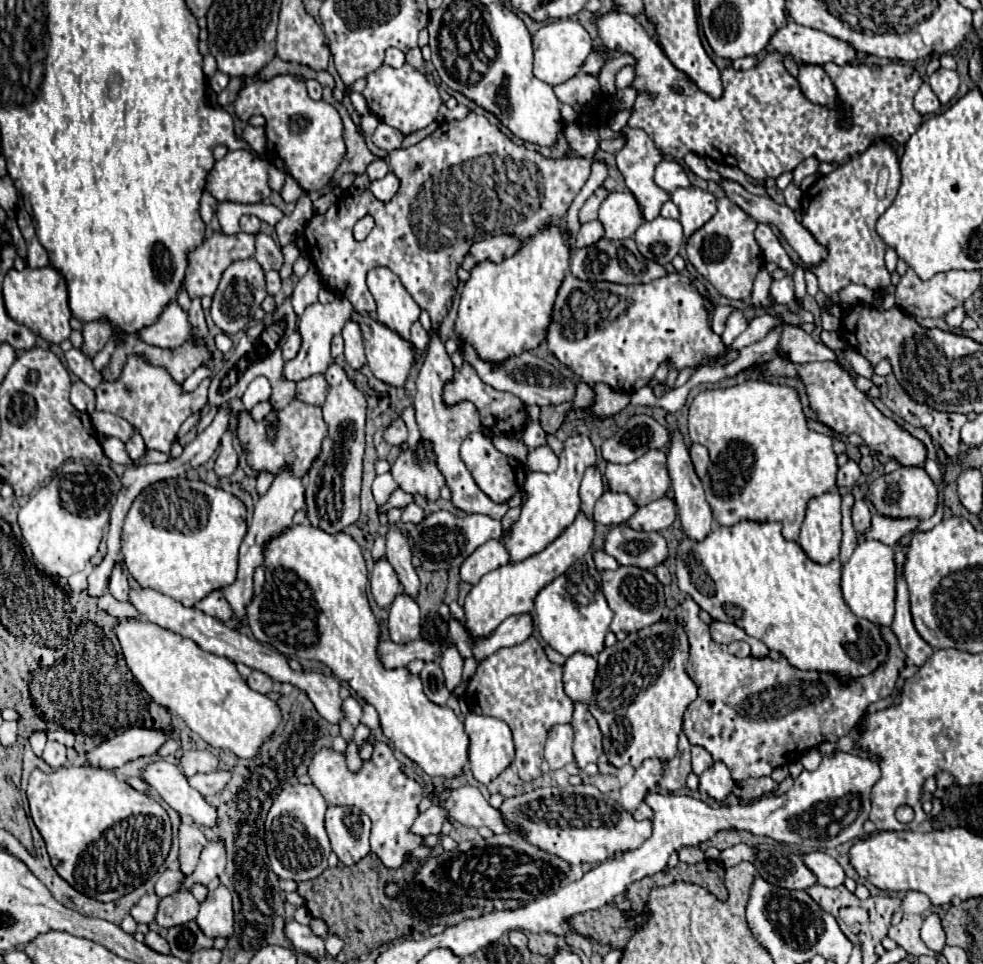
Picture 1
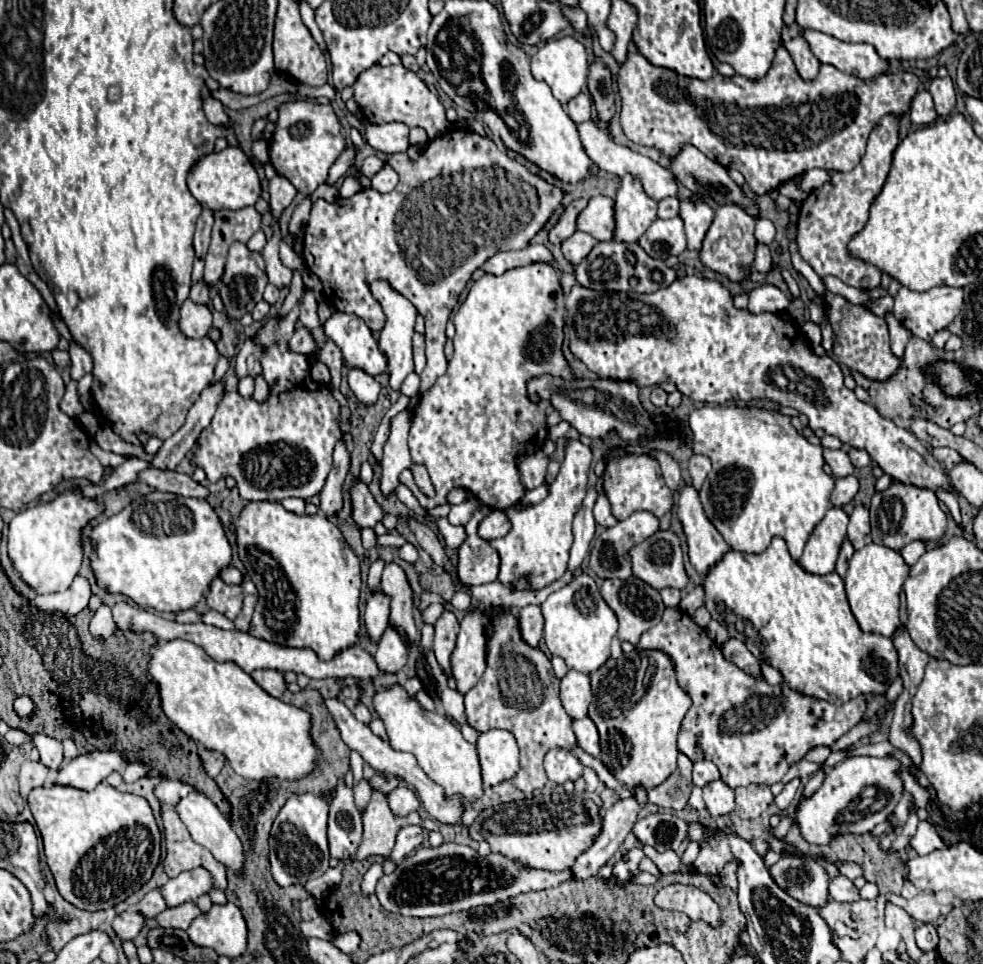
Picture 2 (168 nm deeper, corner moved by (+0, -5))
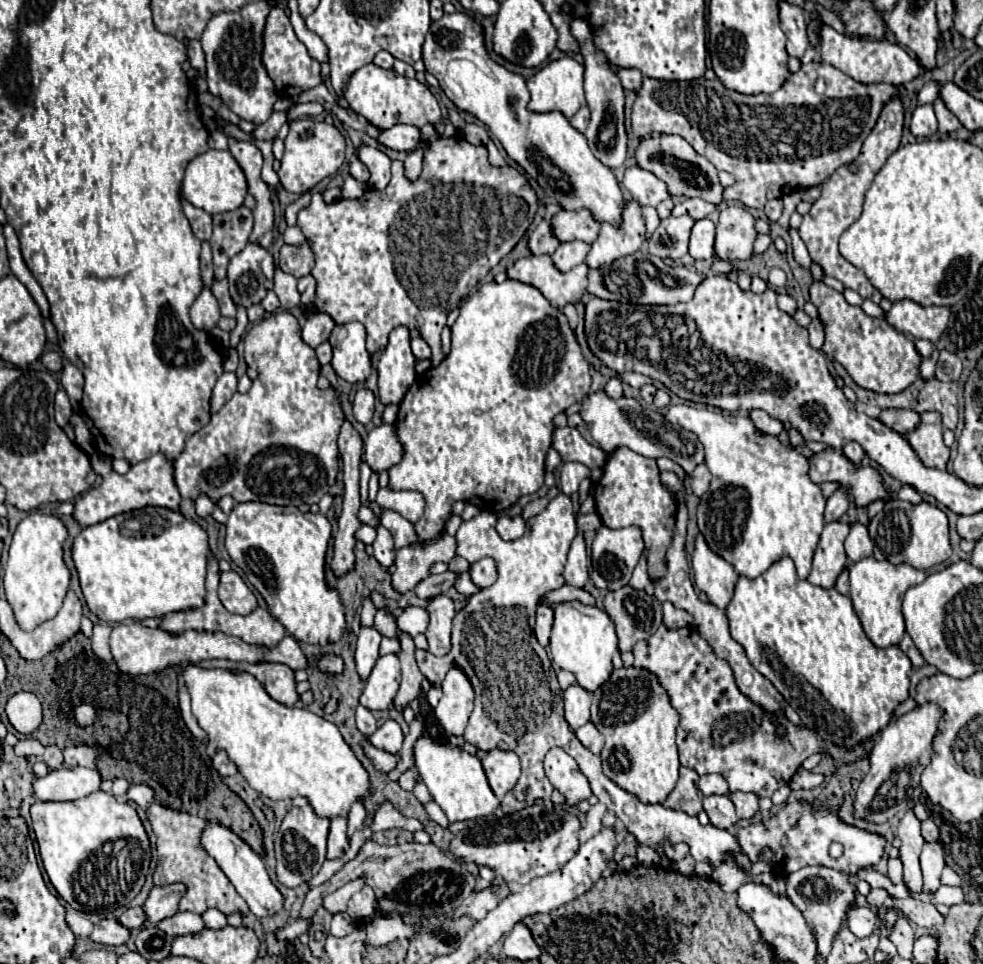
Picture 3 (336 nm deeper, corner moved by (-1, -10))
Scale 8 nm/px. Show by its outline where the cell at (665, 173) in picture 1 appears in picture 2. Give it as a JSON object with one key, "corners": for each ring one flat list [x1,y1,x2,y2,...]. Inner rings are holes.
{"corners":[[591,120,591,122,585,122,585,124,579,124,577,130,579,130,579,136,581,136,581,142,583,142,585,152,589,154,589,158,591,158,601,170,611,172,611,174,615,174,615,176,619,176,619,178,625,176,625,174,633,174,635,178,641,180,641,186,643,186,645,194,647,194,649,198,653,198,653,200,663,200,663,198,667,198,667,196,675,196,675,194,677,194,677,180,673,178,673,174,671,174,667,168,663,168,661,164,653,162,651,158,647,158,647,156,643,156,643,154,637,154,637,152,633,152,633,150,629,150,629,148,625,148,625,146,613,144,611,138,609,138,609,134,603,132,601,128,597,128,597,124,595,124,593,120]]}

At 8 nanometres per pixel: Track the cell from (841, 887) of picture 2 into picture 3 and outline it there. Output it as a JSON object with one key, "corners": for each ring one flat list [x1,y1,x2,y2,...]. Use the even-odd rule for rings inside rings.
{"corners":[[852,905,846,911,846,925,858,937,868,937,874,931,876,923,878,923,878,915,872,913,870,907]]}

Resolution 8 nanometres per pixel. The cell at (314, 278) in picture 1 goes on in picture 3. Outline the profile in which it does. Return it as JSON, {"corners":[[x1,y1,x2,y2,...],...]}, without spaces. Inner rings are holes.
{"corners":[[290,311,270,313,246,333,244,359,248,367,258,370,258,379,248,393,234,393,218,415,212,415,210,423,186,441,184,451,174,463,178,491,182,497,190,499,196,499,198,493,206,493,214,501,232,495,236,503,262,501,270,505,314,505,330,491,338,473,336,439,344,423,338,395,334,389,322,391,316,387,320,363,314,349,302,343,298,319]]}

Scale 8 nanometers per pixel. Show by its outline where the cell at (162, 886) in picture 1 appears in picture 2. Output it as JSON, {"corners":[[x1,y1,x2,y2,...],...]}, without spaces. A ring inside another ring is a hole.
{"corners":[[157,888,151,890,151,892,137,904,137,912,143,914,145,918,155,918,155,916,161,914,165,908,167,908,167,906,165,906,165,900,163,900,163,896,161,896,161,892,159,892]]}

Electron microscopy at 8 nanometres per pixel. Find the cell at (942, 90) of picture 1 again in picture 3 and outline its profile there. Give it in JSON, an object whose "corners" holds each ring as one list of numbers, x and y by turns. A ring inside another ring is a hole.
{"corners":[[938,97,938,99,934,101,934,111,936,111,936,117,938,117,938,131,940,131,940,135,954,133,954,131,960,127,958,117,944,105,942,97]]}

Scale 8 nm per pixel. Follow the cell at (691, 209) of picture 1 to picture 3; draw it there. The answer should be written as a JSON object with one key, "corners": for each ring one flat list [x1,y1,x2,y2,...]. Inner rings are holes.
{"corners":[[698,219,690,233,690,255,694,259,710,259,714,257,714,223,706,219]]}

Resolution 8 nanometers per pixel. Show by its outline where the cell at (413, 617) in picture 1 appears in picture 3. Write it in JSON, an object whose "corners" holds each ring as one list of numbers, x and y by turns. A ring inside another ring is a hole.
{"corners":[[394,653,378,657,366,687,359,699,360,705,368,709,388,709,394,701,400,685,400,661]]}

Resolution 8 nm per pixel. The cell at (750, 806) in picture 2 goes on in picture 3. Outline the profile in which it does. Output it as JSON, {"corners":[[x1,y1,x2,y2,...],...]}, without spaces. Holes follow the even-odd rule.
{"corners":[[736,791,736,793,730,793,730,799,732,799,732,803,736,807,736,813,738,813,740,819,752,819,760,811,758,795,754,795,754,793]]}

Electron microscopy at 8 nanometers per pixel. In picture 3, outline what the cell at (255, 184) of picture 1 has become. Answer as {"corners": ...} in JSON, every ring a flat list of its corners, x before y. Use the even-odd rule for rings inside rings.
{"corners":[[210,149,188,163,186,175,182,181,182,193,186,201,190,201,194,207,200,207,210,215,216,215,216,213,226,213,242,207,244,197,248,195,248,183,242,167,238,165,238,161,232,157,230,151]]}

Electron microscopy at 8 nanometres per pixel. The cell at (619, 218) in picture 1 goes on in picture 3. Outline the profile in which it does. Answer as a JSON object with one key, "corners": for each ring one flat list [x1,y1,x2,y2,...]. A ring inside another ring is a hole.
{"corners":[[578,209,578,211,560,211,552,219,554,235,560,241,586,241,594,243,600,235,600,221,596,221,594,213,590,209]]}

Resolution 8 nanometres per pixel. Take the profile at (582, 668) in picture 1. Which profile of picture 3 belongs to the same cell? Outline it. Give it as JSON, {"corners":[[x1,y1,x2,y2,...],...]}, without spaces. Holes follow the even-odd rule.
{"corners":[[570,685,566,691,564,691,564,713,566,713,566,721,568,725,576,731,578,727,586,725,590,721,590,705,592,705,592,699,590,699,590,691,582,689,580,685]]}

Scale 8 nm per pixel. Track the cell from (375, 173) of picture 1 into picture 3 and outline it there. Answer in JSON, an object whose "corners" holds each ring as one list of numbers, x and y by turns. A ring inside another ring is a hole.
{"corners":[[354,161,354,163,350,165,350,175,352,175,354,179,362,181,362,183,366,183,366,181,370,179,370,171,368,171,368,167,366,167,362,161]]}

